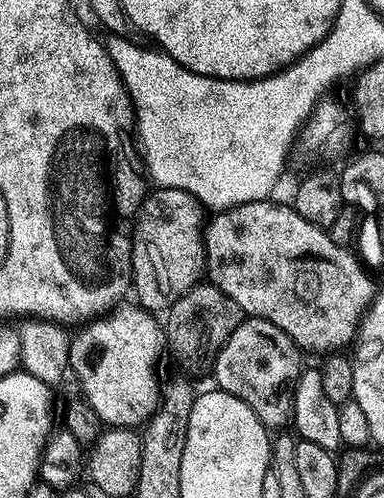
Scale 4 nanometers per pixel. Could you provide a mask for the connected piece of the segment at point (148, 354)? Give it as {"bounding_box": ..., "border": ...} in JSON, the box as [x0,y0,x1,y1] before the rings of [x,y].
{"bounding_box":[69,301,163,429],"border":[[[125,301],[120,305],[113,307],[104,317],[98,317],[92,321],[86,322],[80,328],[81,332],[74,334],[70,338],[70,353],[69,353],[69,371],[74,375],[77,374],[77,379],[81,382],[80,394],[89,402],[91,409],[95,409],[95,413],[99,413],[102,424],[109,427],[128,427],[130,429],[140,428],[142,425],[149,422],[149,418],[157,412],[157,406],[161,403],[161,393],[163,390],[162,384],[157,384],[157,362],[161,359],[161,347],[163,351],[163,327],[160,322],[156,323],[154,316],[146,311],[144,307],[133,301]]]}

